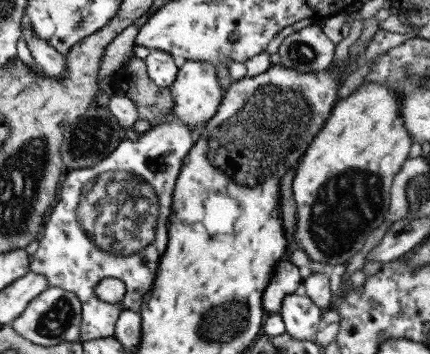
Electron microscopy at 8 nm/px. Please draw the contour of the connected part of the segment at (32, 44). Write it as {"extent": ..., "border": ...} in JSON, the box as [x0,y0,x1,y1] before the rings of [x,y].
{"extent":[21,16,66,80],"border":[[[25,16],[22,18],[21,38],[44,75],[48,78],[54,78],[54,80],[64,78],[66,56],[59,54],[45,40],[37,37],[28,26]]]}

